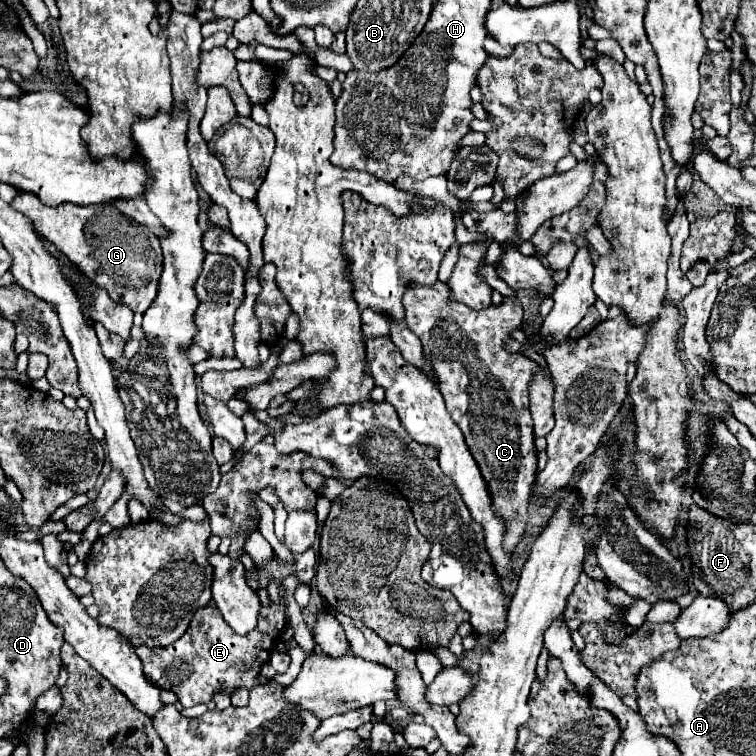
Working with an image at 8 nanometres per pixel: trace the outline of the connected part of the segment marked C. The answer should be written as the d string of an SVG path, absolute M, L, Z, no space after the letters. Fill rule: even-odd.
M437 281L431 287L409 285L403 295L405 323L421 339L425 361L439 379L439 391L447 411L465 435L465 443L477 461L491 495L491 507L505 523L503 549L515 553L527 531L527 501L537 475L537 451L533 445L533 421L529 417L529 383L539 369L523 355L505 353L503 341L523 323L519 299L503 299L503 305L481 311L449 299L449 287ZM463 333L471 341L463 341Z

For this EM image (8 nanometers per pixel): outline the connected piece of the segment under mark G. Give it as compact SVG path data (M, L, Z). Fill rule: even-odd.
M19 193L11 207L29 217L37 233L65 253L77 271L103 287L115 303L123 303L135 313L143 313L147 305L153 303L161 275L161 245L149 229L129 221L129 217L121 217L121 213L107 203L89 207L62 203L57 207L45 207L39 197Z

